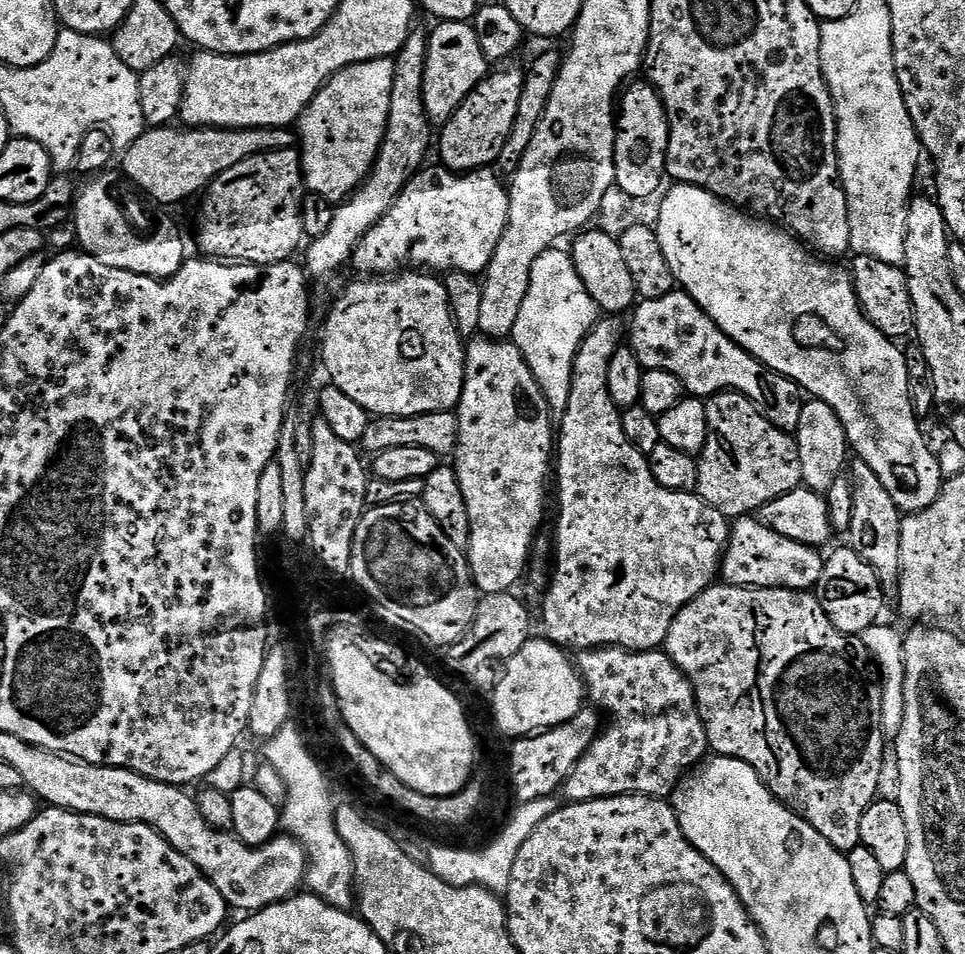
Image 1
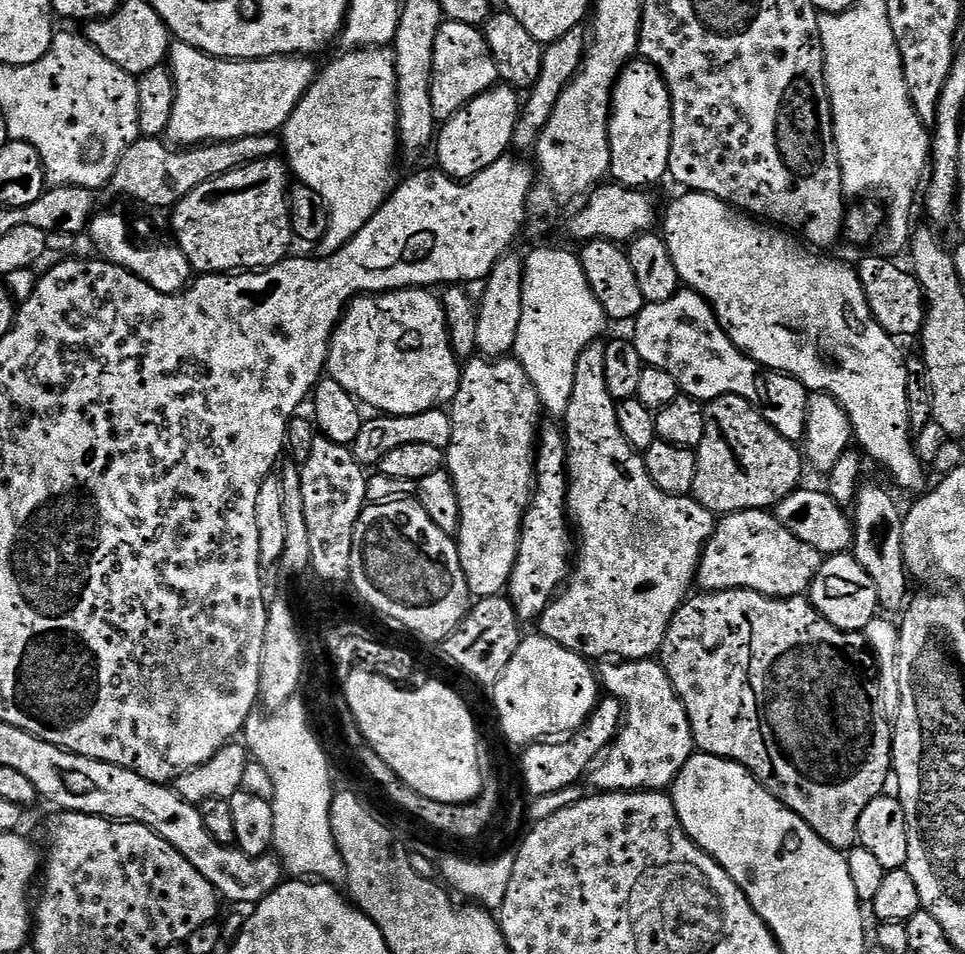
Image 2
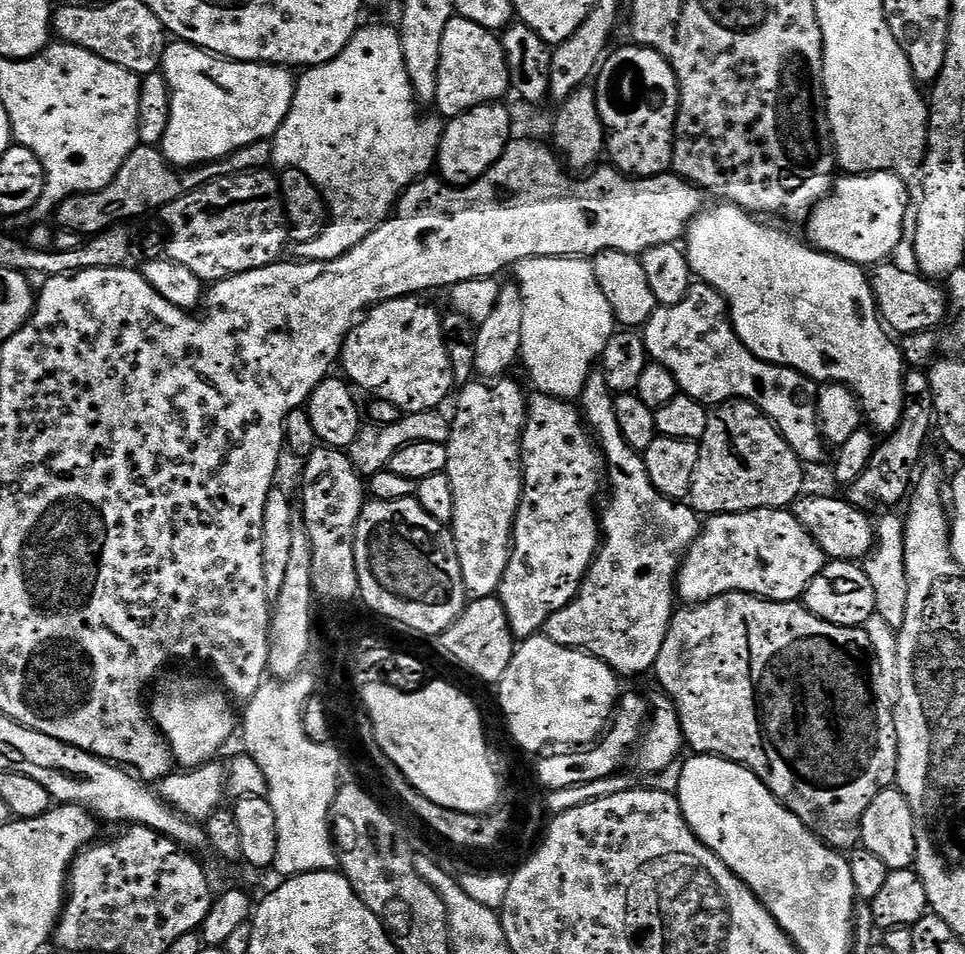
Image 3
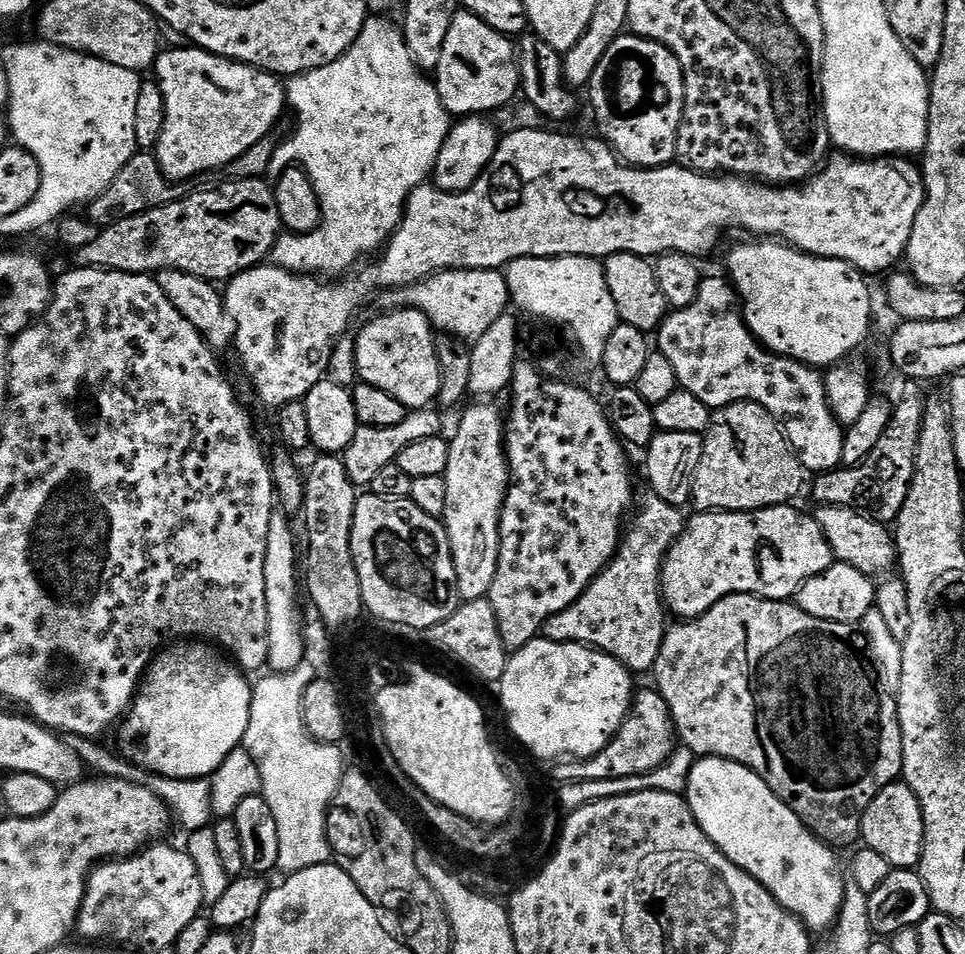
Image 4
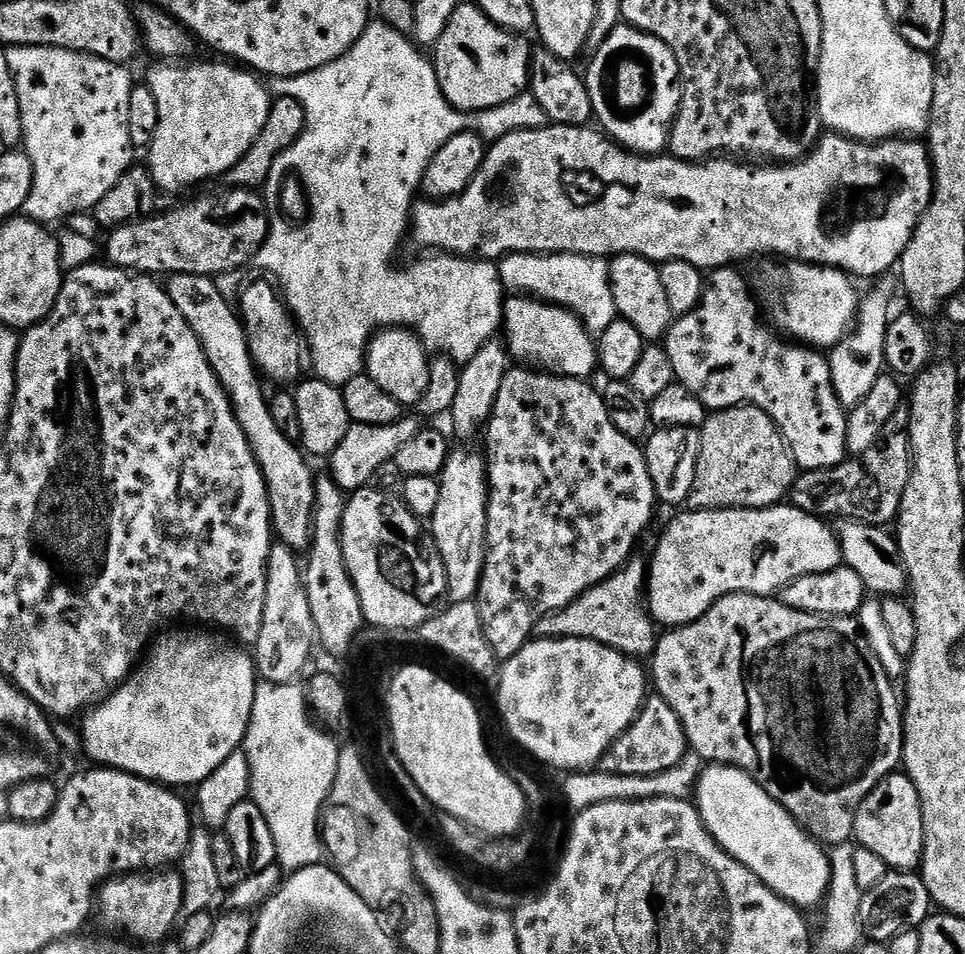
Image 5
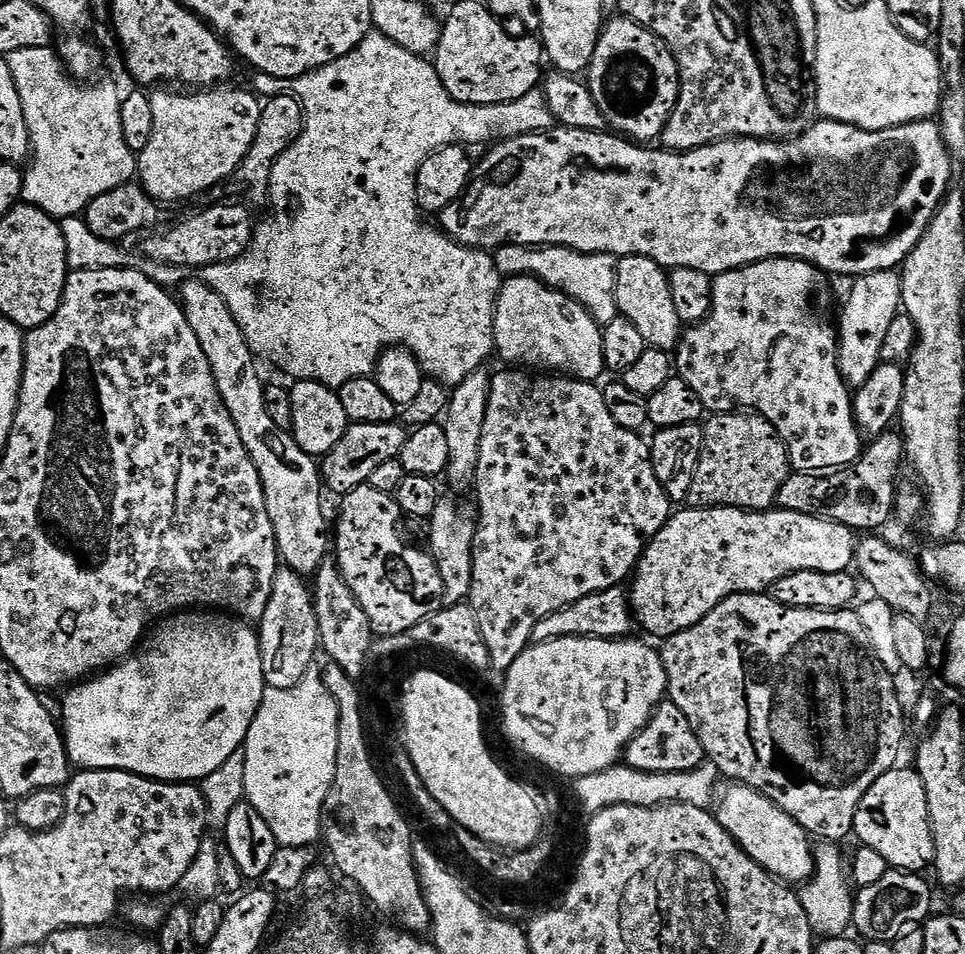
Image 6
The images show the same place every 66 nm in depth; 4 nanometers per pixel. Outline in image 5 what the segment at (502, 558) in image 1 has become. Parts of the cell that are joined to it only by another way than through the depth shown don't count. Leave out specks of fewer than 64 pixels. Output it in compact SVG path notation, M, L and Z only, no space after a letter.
M453 451L438 479L440 493L438 494L438 507L434 509L434 514L430 518L430 524L432 524L430 536L434 541L435 551L446 566L447 599L457 604L471 600L479 593L480 579L484 574L484 563L488 553L488 466L485 457L481 453L479 456L476 452Z

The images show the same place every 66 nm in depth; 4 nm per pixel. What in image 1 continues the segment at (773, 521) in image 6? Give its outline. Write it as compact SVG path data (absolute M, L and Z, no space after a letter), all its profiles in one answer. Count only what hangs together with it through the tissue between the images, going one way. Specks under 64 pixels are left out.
M740 518L731 525L728 547L722 557L722 580L739 588L815 589L824 569L825 557L817 549L790 538L782 538L756 518Z

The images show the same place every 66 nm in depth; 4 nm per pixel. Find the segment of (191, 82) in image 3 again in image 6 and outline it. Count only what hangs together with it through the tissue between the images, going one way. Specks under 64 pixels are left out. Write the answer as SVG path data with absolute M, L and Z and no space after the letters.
M217 86L207 90L156 90L151 93L152 105L154 106L154 134L150 134L150 142L146 150L138 154L138 180L143 184L145 192L157 202L165 205L172 204L175 200L192 200L195 196L200 196L203 192L211 190L215 184L220 184L224 179L231 177L235 173L236 167L246 158L254 138L258 134L258 122L260 121L261 101L256 101L255 91L247 92L244 88L232 88L233 86Z

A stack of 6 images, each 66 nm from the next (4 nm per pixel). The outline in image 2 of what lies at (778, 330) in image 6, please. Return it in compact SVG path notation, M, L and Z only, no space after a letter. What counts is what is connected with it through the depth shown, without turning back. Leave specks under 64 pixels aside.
M681 290L674 298L657 304L645 303L634 321L634 339L638 352L649 368L661 368L674 374L681 393L694 400L711 402L719 396L746 398L791 444L799 445L806 434L808 387L785 372L761 368L728 336L716 317L716 309L698 292Z

